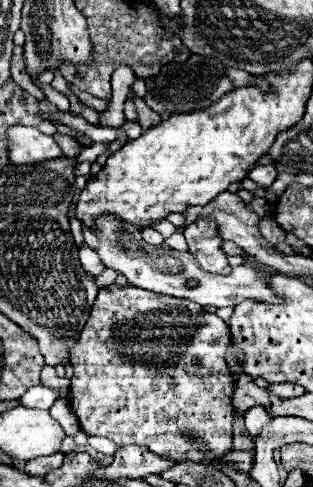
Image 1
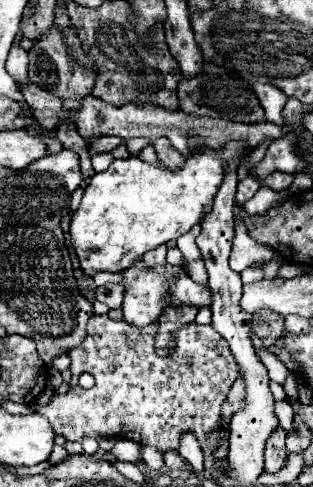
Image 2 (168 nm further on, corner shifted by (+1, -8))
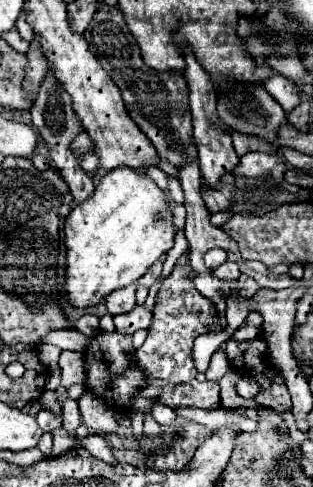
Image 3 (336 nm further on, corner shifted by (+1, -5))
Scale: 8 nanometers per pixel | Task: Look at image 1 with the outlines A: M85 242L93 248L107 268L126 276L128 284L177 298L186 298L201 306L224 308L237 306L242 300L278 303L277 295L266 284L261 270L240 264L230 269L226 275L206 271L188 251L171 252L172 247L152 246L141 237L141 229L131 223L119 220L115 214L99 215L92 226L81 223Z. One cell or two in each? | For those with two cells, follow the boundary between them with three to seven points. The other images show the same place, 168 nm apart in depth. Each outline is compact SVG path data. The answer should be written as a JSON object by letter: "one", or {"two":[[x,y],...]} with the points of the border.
{"A":"one"}

